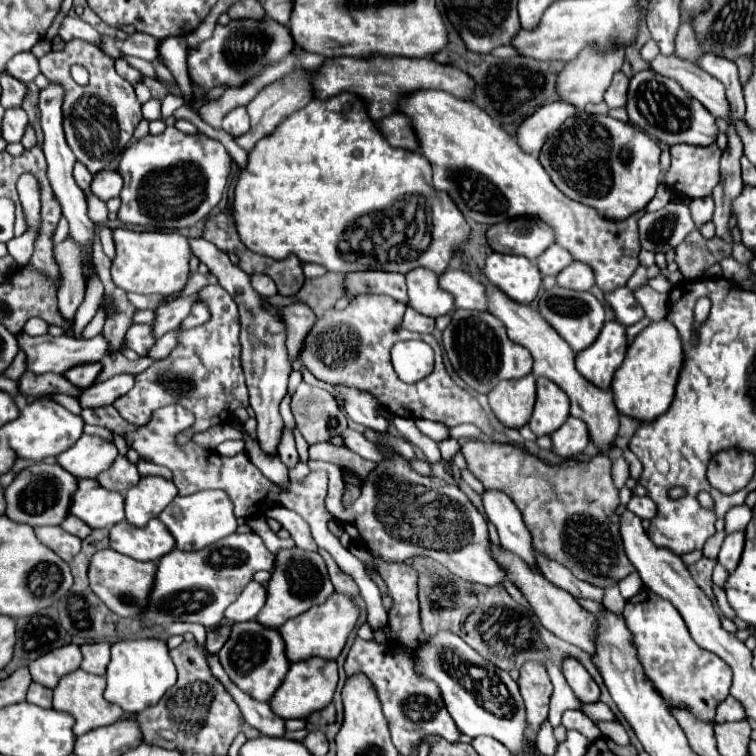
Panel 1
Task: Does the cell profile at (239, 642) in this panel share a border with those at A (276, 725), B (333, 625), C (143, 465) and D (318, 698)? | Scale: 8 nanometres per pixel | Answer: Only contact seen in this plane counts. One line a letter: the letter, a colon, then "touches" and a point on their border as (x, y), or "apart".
A: touches (235, 683)
B: touches (284, 646)
C: apart
D: touches (280, 683)

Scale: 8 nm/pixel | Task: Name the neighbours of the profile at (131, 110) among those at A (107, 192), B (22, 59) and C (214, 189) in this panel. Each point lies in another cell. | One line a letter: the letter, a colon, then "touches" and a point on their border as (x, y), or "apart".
A: touches (100, 171)
B: touches (38, 65)
C: touches (126, 147)

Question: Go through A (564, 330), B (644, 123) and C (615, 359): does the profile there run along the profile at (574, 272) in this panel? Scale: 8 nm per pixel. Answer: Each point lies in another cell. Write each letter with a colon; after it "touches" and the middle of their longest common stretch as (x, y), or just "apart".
A: touches (572, 289)
B: apart
C: apart

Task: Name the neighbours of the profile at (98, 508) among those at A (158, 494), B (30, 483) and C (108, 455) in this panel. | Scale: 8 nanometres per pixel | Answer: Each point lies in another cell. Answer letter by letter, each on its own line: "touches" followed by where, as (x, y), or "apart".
A: touches (124, 506)
B: touches (73, 495)
C: touches (87, 478)

